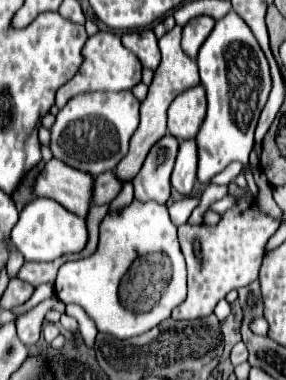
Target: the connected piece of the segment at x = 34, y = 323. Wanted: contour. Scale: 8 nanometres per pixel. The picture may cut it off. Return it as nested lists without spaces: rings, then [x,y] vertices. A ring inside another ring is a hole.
[[[48,298],[44,302],[40,302],[36,308],[32,308],[30,312],[26,312],[24,316],[20,316],[16,320],[16,330],[18,330],[18,338],[26,344],[26,346],[32,346],[38,342],[40,338],[40,328],[42,328],[42,322],[44,322],[44,314],[56,306],[64,306],[62,302],[58,302],[58,298]]]

